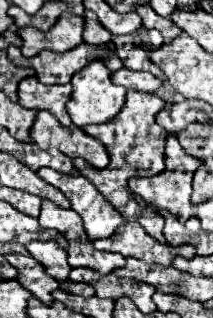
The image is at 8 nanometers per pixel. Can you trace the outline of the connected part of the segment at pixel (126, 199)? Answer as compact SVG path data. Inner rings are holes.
M128 90L126 92L126 104L122 106L122 110L104 124L88 124L82 130L100 140L110 156L110 164L104 170L96 170L96 168L84 168L82 176L86 176L96 190L126 218L126 220L136 220L144 226L144 230L154 236L160 244L164 244L164 234L162 234L162 226L164 220L160 214L156 214L154 206L140 206L128 192L128 178L138 176L138 168L145 165L144 163L162 163L164 160L164 151L166 146L166 132L162 132L162 128L158 128L156 124L156 114L164 108L164 102L156 96L156 94L148 94L148 92L138 92L138 90Z

